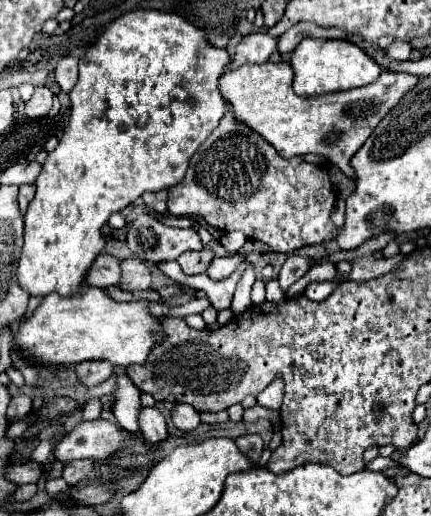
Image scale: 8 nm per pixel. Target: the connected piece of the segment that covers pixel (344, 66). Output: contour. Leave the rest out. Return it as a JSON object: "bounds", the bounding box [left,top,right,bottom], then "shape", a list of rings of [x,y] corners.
{"bounds":[291,39,381,97],"shape":[[[303,39],[291,53],[291,67],[295,71],[293,91],[301,97],[315,97],[331,91],[347,91],[373,83],[381,75],[381,67],[361,51],[355,43],[345,39]]]}

